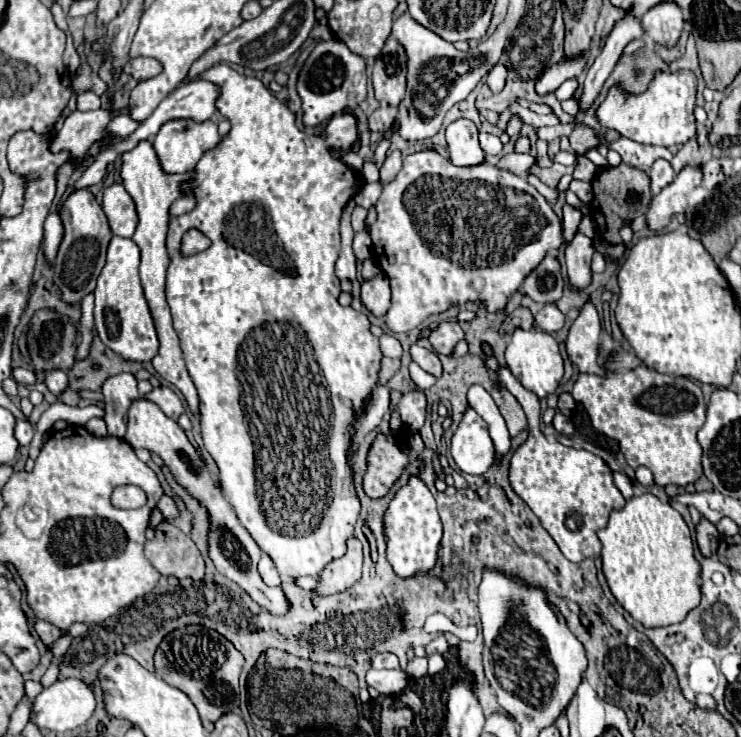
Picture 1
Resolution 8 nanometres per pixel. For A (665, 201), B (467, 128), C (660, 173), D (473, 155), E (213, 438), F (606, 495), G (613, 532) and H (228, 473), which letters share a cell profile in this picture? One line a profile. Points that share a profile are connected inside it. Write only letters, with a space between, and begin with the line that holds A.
A
B D
C
E H
F
G

